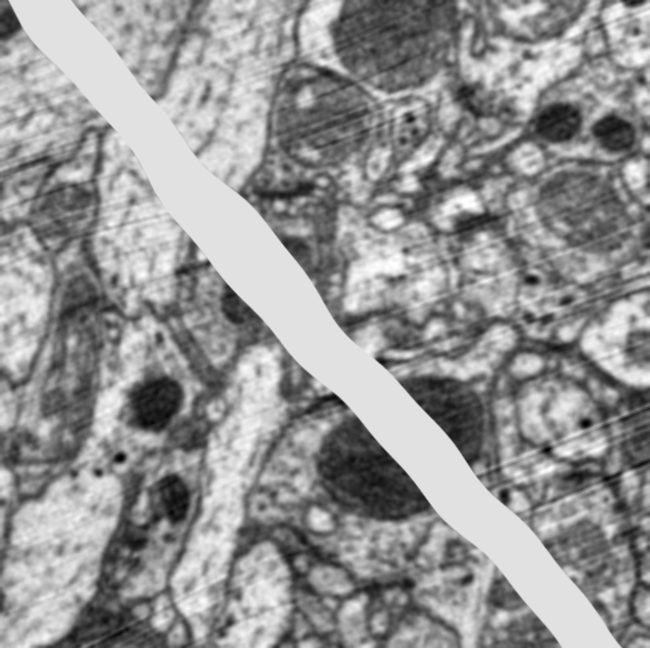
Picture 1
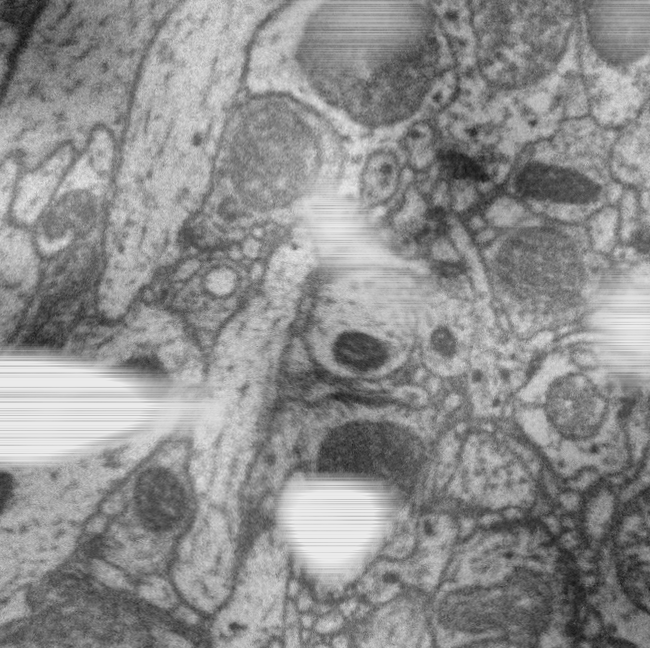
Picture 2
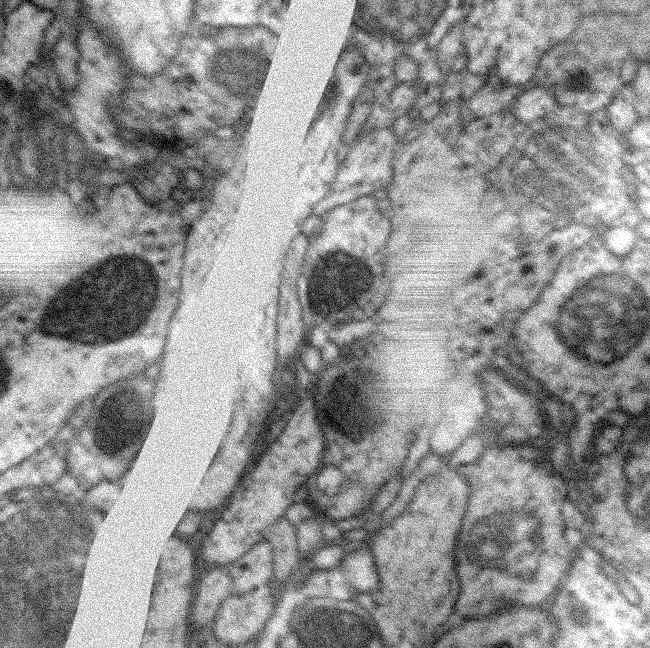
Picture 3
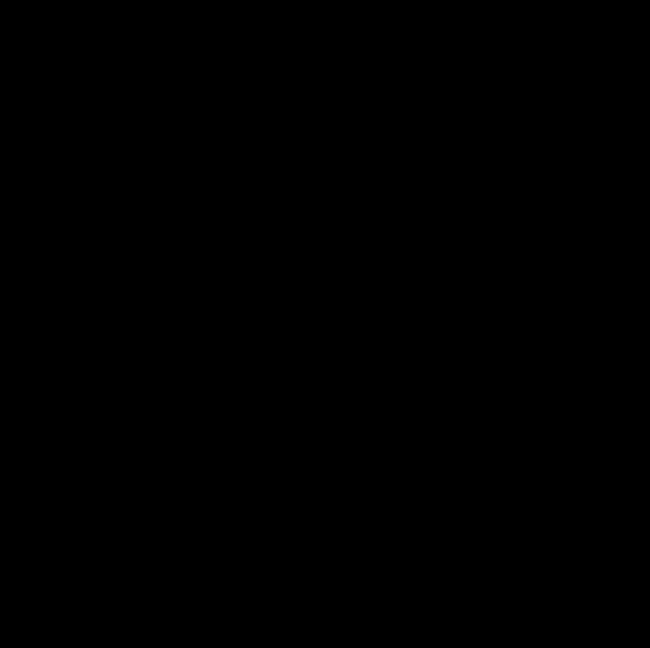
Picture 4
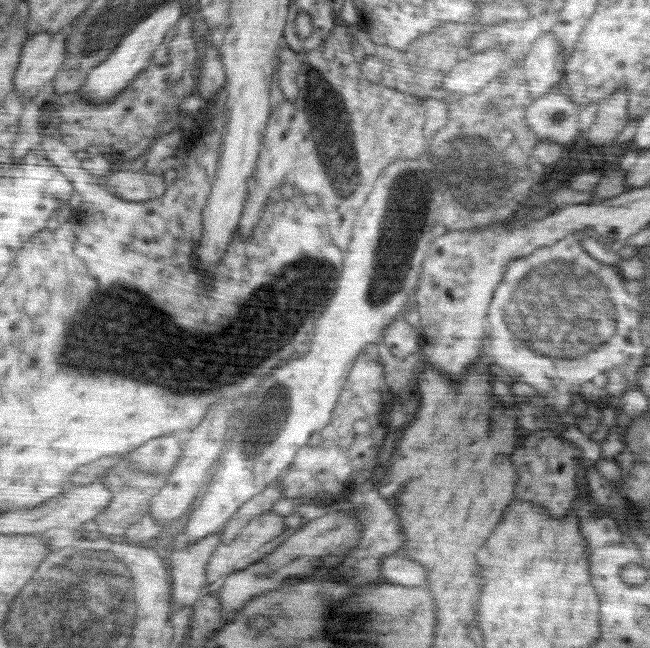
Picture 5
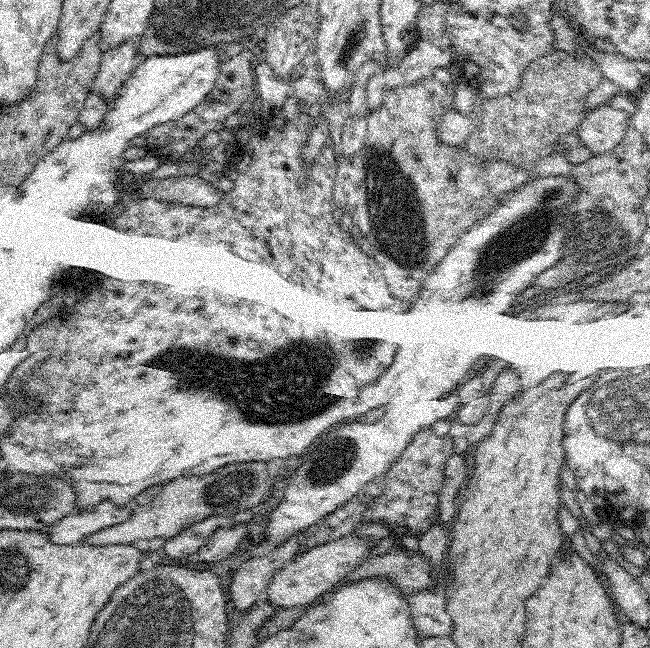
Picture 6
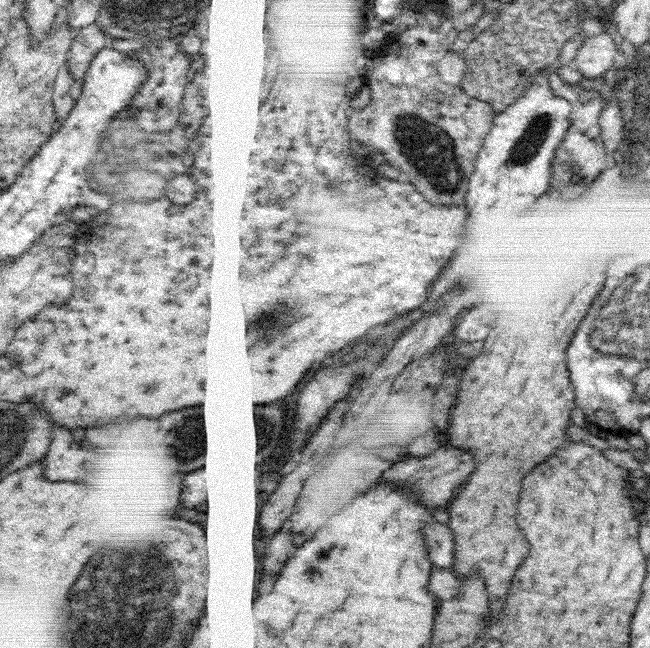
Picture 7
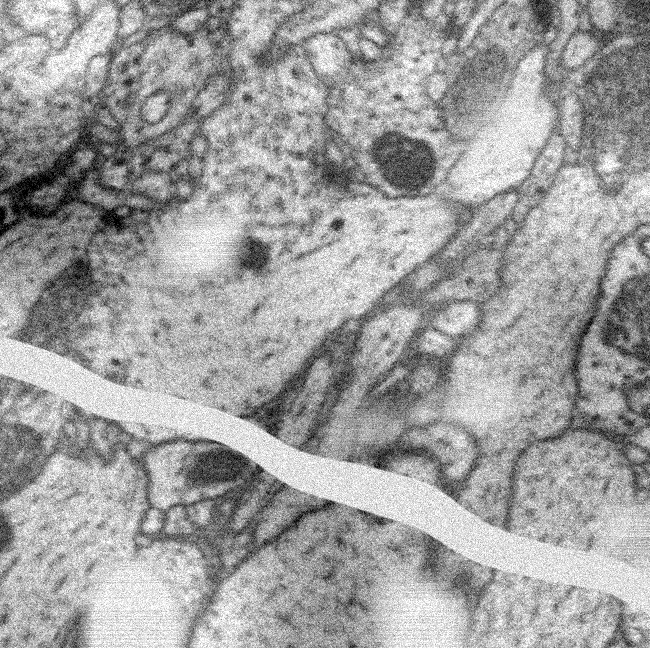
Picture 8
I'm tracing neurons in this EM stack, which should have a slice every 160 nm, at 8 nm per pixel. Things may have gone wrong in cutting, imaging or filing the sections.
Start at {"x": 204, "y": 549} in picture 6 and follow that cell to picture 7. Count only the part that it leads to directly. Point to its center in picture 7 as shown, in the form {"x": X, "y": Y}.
{"x": 197, "y": 487}

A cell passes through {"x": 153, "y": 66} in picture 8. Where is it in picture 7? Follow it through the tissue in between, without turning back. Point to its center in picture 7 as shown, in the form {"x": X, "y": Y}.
{"x": 165, "y": 65}

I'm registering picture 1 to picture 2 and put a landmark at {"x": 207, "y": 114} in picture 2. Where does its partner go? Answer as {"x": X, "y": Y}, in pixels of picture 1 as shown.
{"x": 252, "y": 85}

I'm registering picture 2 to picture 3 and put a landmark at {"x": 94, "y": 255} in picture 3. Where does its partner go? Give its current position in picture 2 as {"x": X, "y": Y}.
{"x": 113, "y": 347}

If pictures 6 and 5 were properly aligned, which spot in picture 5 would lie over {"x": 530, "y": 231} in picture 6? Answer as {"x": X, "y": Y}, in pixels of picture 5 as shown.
{"x": 424, "y": 159}

